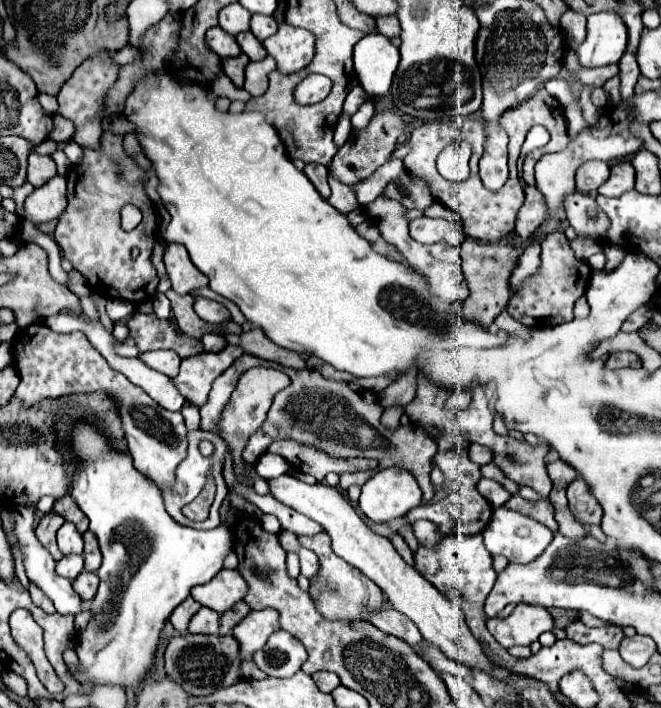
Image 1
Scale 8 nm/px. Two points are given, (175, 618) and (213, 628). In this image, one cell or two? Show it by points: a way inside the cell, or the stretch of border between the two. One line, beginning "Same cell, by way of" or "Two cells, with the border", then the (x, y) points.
Two cells, with the border (188, 633), (189, 622), (193, 619), (193, 616), (202, 608), (202, 606)

